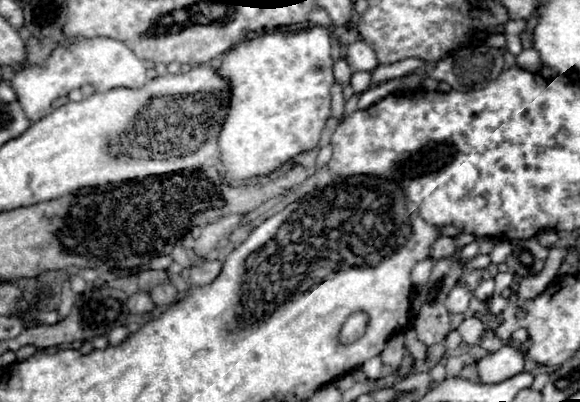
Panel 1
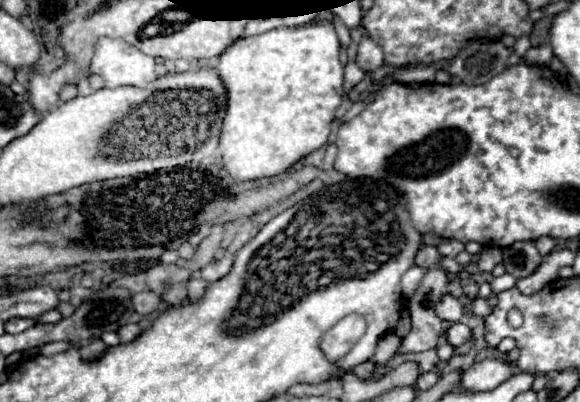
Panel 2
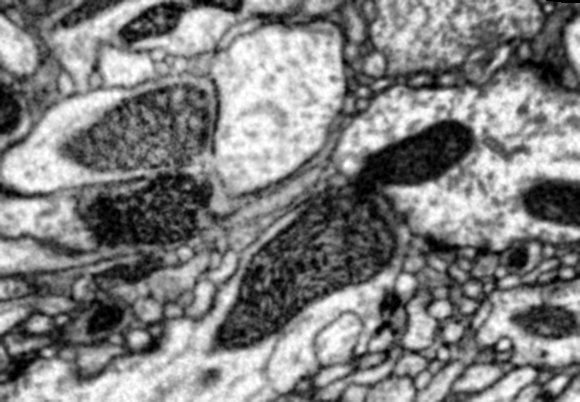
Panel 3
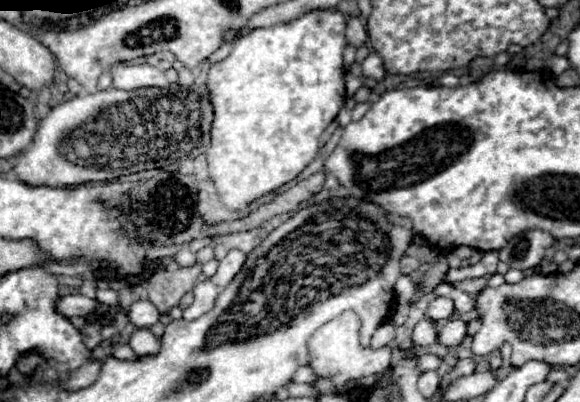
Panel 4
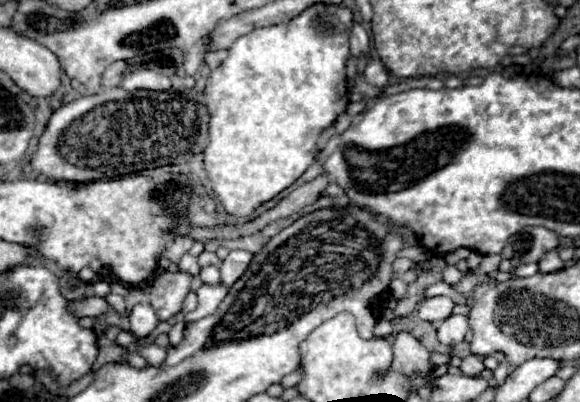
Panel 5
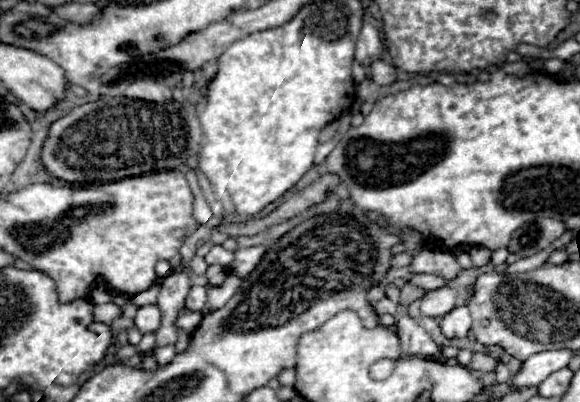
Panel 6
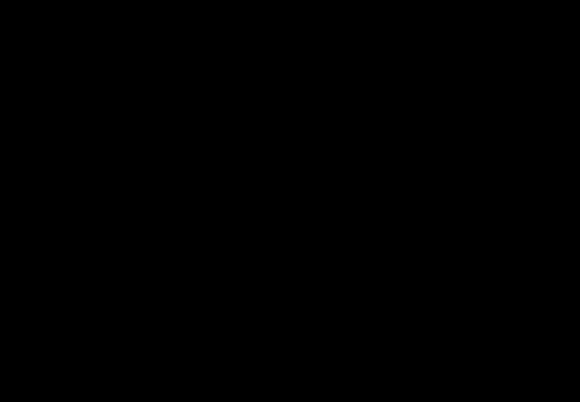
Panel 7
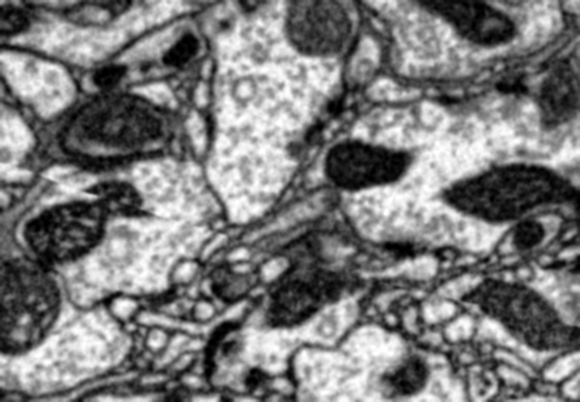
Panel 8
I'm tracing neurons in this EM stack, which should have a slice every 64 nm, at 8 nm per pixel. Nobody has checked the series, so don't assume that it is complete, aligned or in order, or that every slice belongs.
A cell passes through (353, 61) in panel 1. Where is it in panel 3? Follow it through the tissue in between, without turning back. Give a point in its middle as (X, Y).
(375, 62)

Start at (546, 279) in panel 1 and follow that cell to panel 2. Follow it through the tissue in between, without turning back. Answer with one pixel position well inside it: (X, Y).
(543, 277)

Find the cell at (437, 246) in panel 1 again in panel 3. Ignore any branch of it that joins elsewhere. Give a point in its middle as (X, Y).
(412, 265)

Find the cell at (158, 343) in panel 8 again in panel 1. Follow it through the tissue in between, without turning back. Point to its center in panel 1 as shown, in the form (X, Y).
(140, 304)

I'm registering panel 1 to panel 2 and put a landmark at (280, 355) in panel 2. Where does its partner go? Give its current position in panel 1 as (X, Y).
(287, 349)

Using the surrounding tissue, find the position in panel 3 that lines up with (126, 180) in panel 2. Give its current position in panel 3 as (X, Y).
(124, 183)

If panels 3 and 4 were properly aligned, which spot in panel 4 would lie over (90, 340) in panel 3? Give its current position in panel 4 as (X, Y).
(89, 340)

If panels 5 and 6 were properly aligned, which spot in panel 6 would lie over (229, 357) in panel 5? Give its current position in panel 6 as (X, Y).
(233, 351)

